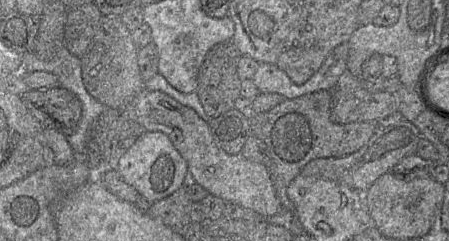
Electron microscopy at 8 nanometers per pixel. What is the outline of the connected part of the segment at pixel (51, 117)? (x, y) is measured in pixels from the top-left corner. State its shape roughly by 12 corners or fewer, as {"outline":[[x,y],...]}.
{"outline":[[59,86],[22,96],[45,127],[66,136],[83,111],[75,93]]}

